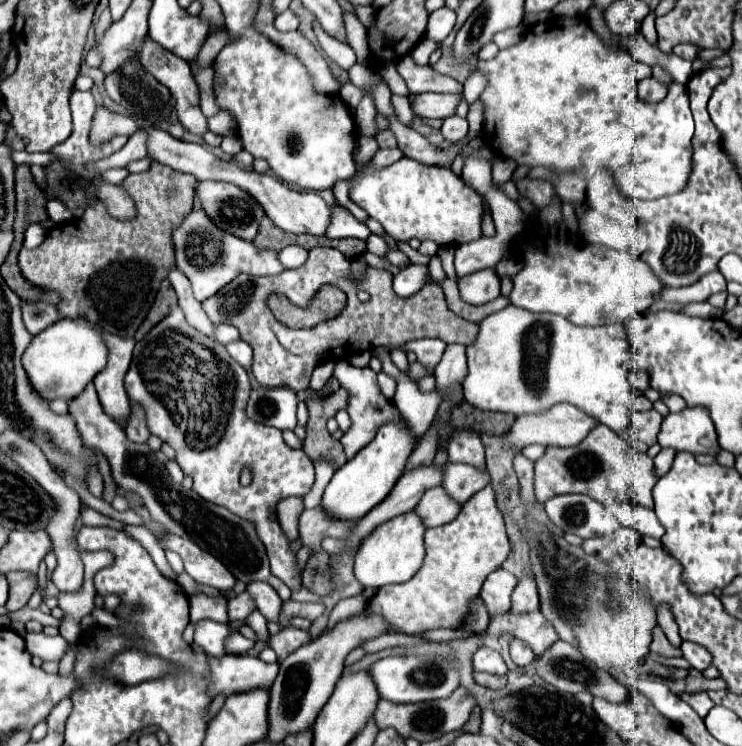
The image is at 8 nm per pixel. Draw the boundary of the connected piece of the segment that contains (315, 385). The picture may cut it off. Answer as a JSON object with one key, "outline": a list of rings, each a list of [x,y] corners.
{"outline":[[[324,362],[324,364],[316,366],[314,372],[312,372],[310,388],[312,388],[312,390],[320,390],[320,388],[326,384],[326,380],[332,376],[332,370],[334,370],[334,362]]]}

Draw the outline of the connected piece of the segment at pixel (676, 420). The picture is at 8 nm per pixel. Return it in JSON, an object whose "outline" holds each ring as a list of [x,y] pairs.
{"outline":[[[704,406],[684,408],[678,414],[668,414],[658,434],[658,444],[674,448],[676,452],[712,454],[722,448],[718,444],[714,422]]]}

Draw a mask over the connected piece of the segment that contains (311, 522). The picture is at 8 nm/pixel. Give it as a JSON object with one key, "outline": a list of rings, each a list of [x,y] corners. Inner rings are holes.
{"outline":[[[320,508],[304,510],[298,520],[298,540],[304,548],[310,548],[310,554],[316,554],[326,536],[344,538],[352,528],[354,524],[336,524],[334,520],[328,520]]]}

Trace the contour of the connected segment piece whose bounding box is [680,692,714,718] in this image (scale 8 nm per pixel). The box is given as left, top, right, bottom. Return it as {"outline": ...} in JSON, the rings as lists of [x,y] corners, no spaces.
{"outline":[[[696,692],[696,694],[680,694],[680,698],[686,702],[686,704],[690,704],[702,718],[706,718],[706,714],[710,712],[710,708],[714,706],[712,704],[712,700],[704,694],[704,692]]]}

